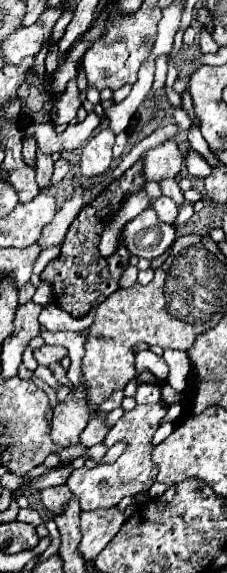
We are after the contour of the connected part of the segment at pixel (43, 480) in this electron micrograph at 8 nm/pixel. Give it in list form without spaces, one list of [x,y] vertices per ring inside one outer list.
[[[66,466],[66,468],[56,468],[56,470],[50,470],[50,472],[46,472],[46,474],[38,476],[38,478],[34,478],[34,480],[30,480],[28,486],[30,486],[32,490],[44,490],[44,488],[48,488],[48,486],[66,484],[70,472],[72,472],[70,466]]]

